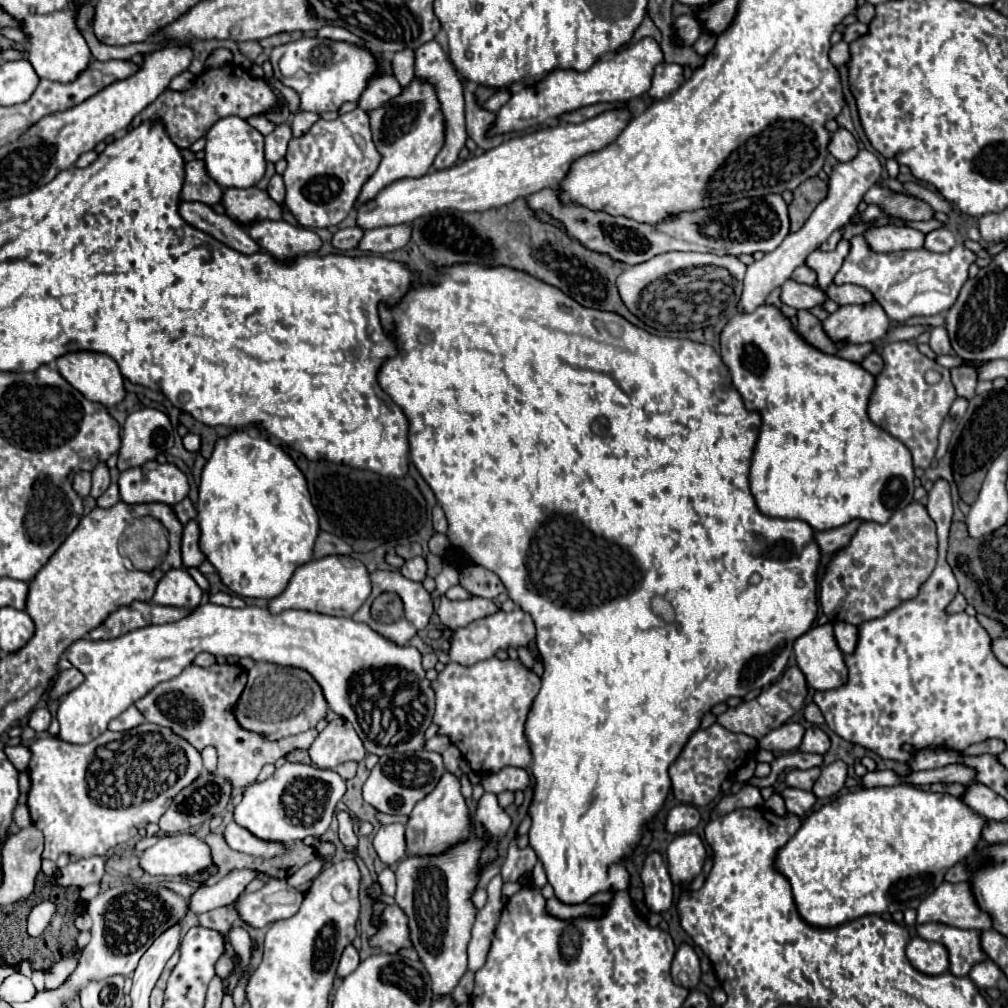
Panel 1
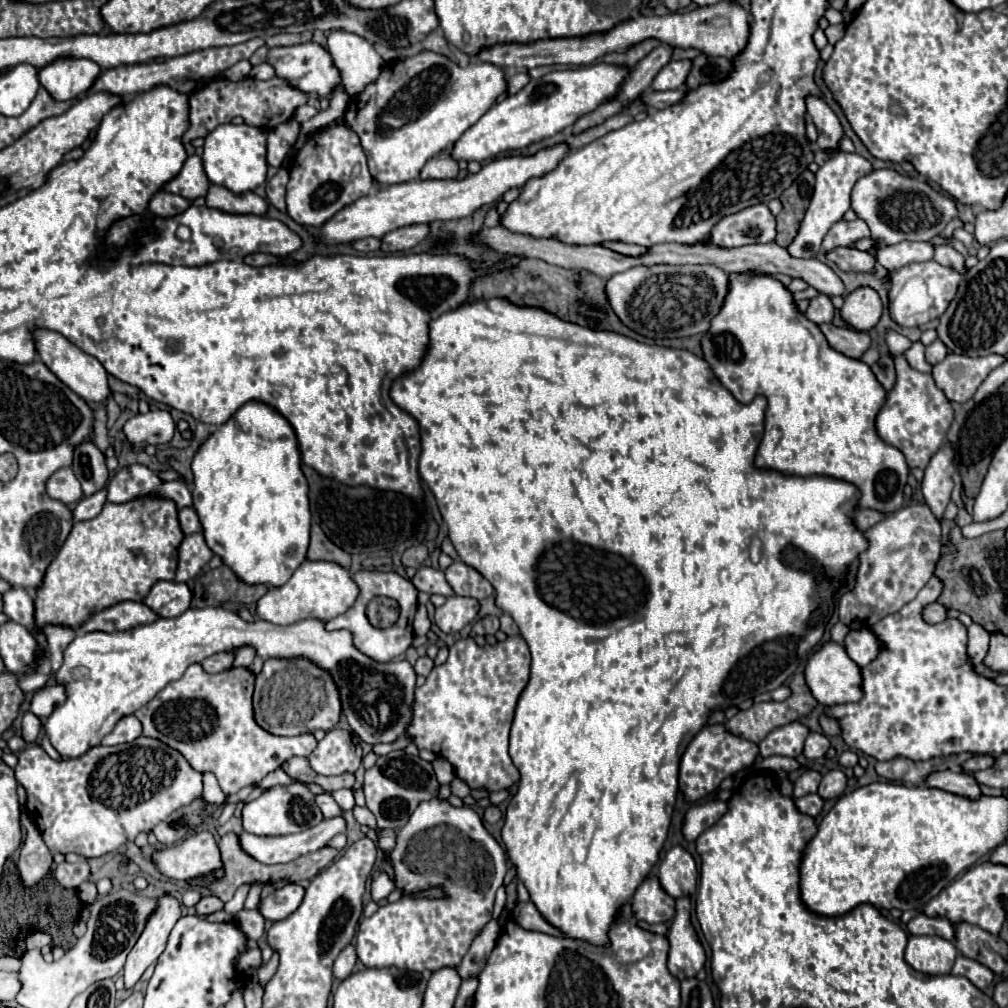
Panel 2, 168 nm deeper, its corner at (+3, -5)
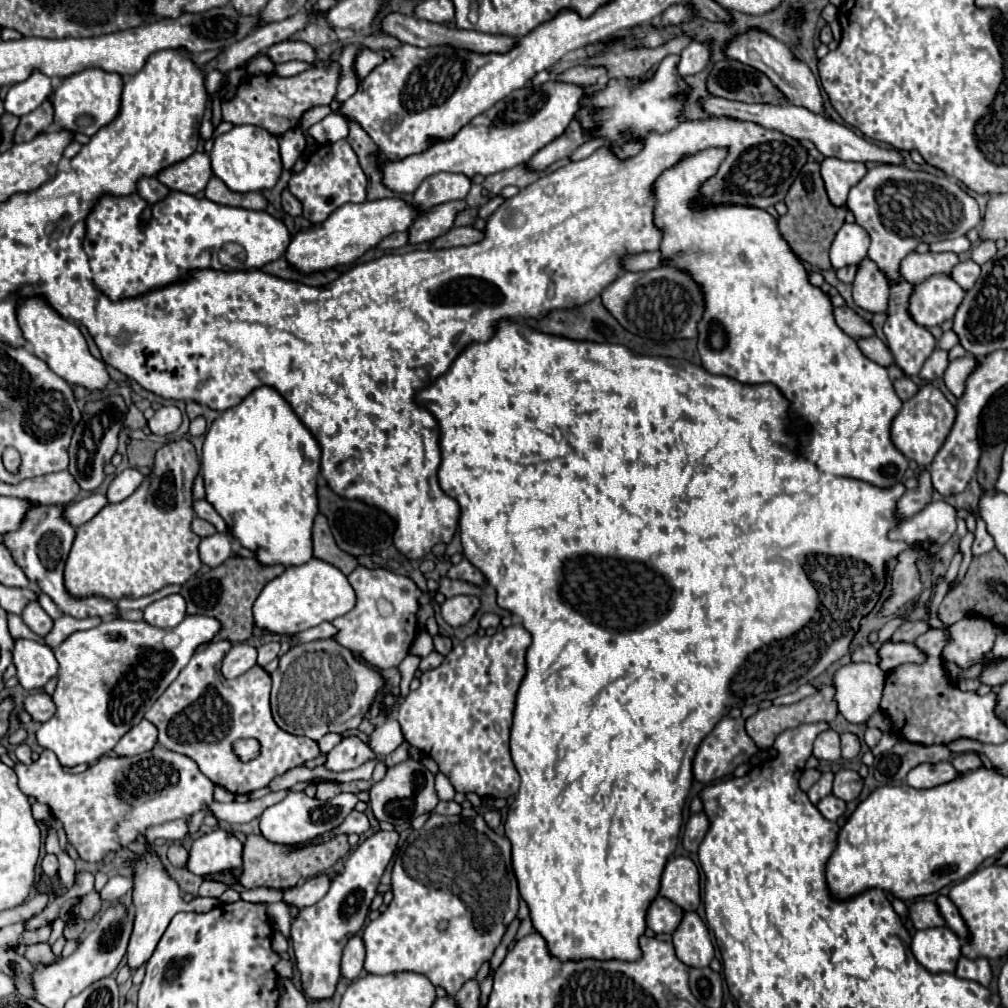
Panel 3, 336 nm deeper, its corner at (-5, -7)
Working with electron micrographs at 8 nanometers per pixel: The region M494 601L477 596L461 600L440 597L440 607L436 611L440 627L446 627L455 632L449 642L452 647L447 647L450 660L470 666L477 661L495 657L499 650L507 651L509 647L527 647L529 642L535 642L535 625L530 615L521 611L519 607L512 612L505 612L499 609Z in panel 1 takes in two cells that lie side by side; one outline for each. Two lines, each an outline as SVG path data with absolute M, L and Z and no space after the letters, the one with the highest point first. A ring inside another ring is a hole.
M441 596L440 607L436 611L440 627L455 632L472 621L493 615L500 610L494 601L477 596L461 600L450 600L448 597Z
M516 607L512 612L505 612L500 609L493 615L477 619L466 625L466 627L457 629L449 642L452 647L447 647L447 651L450 660L470 666L477 663L477 661L495 657L499 650L507 651L509 647L527 647L529 642L535 642L535 633L535 625L528 613L521 611L519 607Z

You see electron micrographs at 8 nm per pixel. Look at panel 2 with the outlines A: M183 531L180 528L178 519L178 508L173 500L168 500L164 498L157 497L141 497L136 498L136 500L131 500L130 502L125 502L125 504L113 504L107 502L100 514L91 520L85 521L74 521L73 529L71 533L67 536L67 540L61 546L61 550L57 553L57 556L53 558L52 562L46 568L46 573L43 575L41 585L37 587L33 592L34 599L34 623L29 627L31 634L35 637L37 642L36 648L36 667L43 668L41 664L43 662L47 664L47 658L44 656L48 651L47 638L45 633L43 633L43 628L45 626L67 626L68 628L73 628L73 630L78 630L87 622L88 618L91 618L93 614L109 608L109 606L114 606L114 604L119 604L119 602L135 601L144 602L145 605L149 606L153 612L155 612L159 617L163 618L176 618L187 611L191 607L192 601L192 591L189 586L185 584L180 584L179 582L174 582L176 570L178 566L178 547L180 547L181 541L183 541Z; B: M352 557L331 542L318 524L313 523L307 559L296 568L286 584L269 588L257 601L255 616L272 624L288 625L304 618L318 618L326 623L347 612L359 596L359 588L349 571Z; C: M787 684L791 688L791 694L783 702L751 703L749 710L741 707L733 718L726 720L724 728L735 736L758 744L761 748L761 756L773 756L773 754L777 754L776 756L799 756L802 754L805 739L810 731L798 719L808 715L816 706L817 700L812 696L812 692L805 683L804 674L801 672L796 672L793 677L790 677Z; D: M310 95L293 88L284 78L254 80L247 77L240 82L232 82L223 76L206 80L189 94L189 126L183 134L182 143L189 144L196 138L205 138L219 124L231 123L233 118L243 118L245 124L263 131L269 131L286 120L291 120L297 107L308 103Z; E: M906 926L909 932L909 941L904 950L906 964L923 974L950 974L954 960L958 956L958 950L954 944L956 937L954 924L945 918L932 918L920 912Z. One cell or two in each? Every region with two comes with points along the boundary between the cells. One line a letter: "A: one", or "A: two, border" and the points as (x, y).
A: two, border (172, 581), (158, 581), (146, 593), (142, 599), (143, 601)
B: two, border (307, 559), (334, 561), (348, 569)
C: two, border (797, 721), (791, 721), (775, 727), (759, 744)
D: one
E: two, border (909, 934), (939, 935), (953, 942)

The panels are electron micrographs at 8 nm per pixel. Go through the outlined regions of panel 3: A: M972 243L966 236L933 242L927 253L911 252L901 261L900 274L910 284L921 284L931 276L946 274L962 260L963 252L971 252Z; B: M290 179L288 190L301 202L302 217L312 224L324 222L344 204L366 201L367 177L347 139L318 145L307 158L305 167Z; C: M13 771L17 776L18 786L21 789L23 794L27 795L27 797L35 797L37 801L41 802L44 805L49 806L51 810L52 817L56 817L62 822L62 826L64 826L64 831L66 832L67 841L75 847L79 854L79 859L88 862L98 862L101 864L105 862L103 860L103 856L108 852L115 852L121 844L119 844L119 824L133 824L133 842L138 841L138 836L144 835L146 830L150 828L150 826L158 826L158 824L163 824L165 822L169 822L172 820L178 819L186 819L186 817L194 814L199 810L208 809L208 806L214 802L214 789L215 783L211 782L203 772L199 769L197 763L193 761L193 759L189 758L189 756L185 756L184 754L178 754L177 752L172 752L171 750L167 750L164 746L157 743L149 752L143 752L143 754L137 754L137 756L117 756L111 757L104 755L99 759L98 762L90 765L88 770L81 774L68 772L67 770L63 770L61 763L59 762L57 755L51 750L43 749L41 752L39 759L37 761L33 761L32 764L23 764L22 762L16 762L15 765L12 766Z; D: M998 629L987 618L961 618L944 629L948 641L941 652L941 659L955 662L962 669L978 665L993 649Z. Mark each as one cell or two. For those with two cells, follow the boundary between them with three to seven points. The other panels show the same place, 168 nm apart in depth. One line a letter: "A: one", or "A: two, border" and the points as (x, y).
A: two, border (929, 251), (953, 251), (961, 256)
B: one
C: one
D: one

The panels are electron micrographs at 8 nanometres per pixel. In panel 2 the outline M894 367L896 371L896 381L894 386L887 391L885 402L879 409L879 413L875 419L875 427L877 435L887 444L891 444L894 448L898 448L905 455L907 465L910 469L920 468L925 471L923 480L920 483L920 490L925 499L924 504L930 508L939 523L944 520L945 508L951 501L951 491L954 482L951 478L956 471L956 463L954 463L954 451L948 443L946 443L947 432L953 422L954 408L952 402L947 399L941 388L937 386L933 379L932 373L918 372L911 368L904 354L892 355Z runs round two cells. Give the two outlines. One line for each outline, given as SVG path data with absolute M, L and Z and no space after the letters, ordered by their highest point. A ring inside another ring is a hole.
M904 354L892 355L892 358L896 381L887 391L885 402L876 416L877 435L903 452L910 469L920 468L924 471L933 455L946 444L947 432L954 419L954 408L935 383L932 373L911 368Z
M948 443L938 449L924 471L925 475L920 483L920 490L925 499L924 504L930 508L935 518L941 523L944 520L945 508L951 501L951 491L954 486L951 477L956 471L954 451Z

